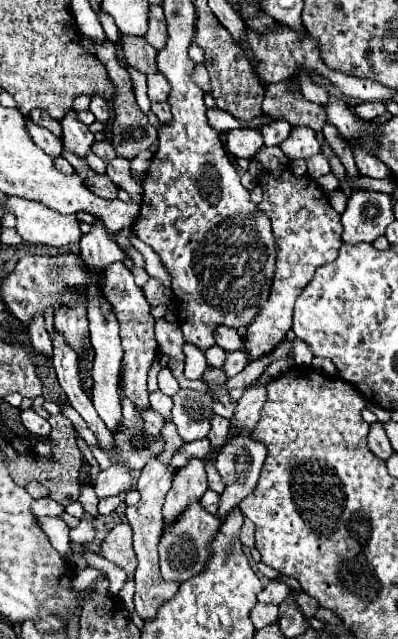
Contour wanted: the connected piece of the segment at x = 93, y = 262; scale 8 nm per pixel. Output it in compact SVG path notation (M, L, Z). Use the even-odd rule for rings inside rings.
M94 218L94 222L90 224L90 232L82 234L80 238L80 256L84 260L84 266L96 274L102 268L106 268L112 262L124 260L122 250L118 248L118 244L114 240L110 240L110 230L106 230L106 226L102 226L102 222L98 222L98 218Z

